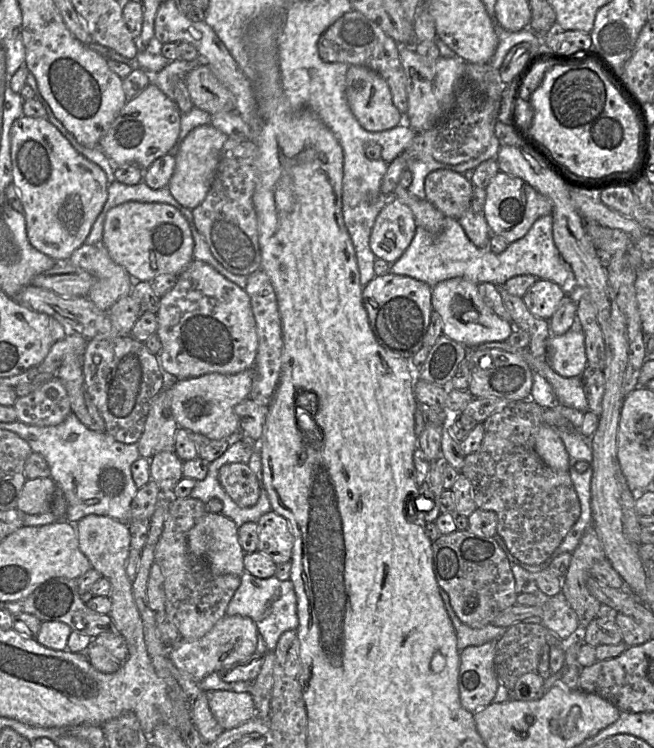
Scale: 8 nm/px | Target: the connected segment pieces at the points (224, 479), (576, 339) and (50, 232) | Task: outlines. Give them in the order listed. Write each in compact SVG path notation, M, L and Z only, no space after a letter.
M229 463L219 470L219 482L241 508L254 506L260 497L260 484L247 463Z
M570 329L563 335L551 335L546 360L562 377L581 377L588 365L582 330Z
M22 115L16 119L10 129L10 152L12 183L23 205L29 242L55 261L68 261L71 253L84 243L107 201L109 183L105 172L76 151L47 118Z

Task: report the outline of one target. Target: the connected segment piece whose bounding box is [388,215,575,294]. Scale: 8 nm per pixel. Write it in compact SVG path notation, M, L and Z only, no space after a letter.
M545 215L537 219L527 234L512 242L500 254L493 253L489 247L478 248L465 234L459 220L445 217L443 232L433 235L417 226L415 235L404 254L390 265L389 273L408 276L434 287L437 283L461 277L473 283L492 283L497 287L514 276L533 275L539 279L550 280L566 290L573 292L573 272L562 258L553 240L553 218Z

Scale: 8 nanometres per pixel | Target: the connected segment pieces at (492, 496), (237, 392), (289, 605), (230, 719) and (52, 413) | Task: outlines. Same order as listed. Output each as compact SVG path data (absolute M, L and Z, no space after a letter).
M529 398L511 402L503 410L490 415L483 422L484 437L480 448L464 457L460 471L470 481L476 507L496 513L497 535L502 537L516 559L529 565L544 562L561 544L581 513L580 502L569 473L547 466L535 452L536 432L541 425L546 425L543 423L543 409Z
M253 369L238 374L210 373L198 377L173 380L169 387L170 407L180 428L199 433L209 439L233 439L240 433L240 421L234 408L249 398L253 382Z
M246 570L240 576L241 584L236 590L226 614L251 618L257 625L268 651L274 651L280 636L288 630L297 630L297 597L291 580L281 581L275 575L269 578L256 577Z
M207 692L210 710L224 730L230 730L256 716L253 697L249 692Z
M56 376L40 385L31 393L18 397L13 407L16 410L19 421L40 427L58 425L72 412L67 391L62 381Z

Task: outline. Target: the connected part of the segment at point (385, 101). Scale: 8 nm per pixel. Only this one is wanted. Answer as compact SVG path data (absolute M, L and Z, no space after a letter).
M349 67L346 94L351 111L367 131L389 130L404 122L404 115L395 107L386 80L367 67Z

